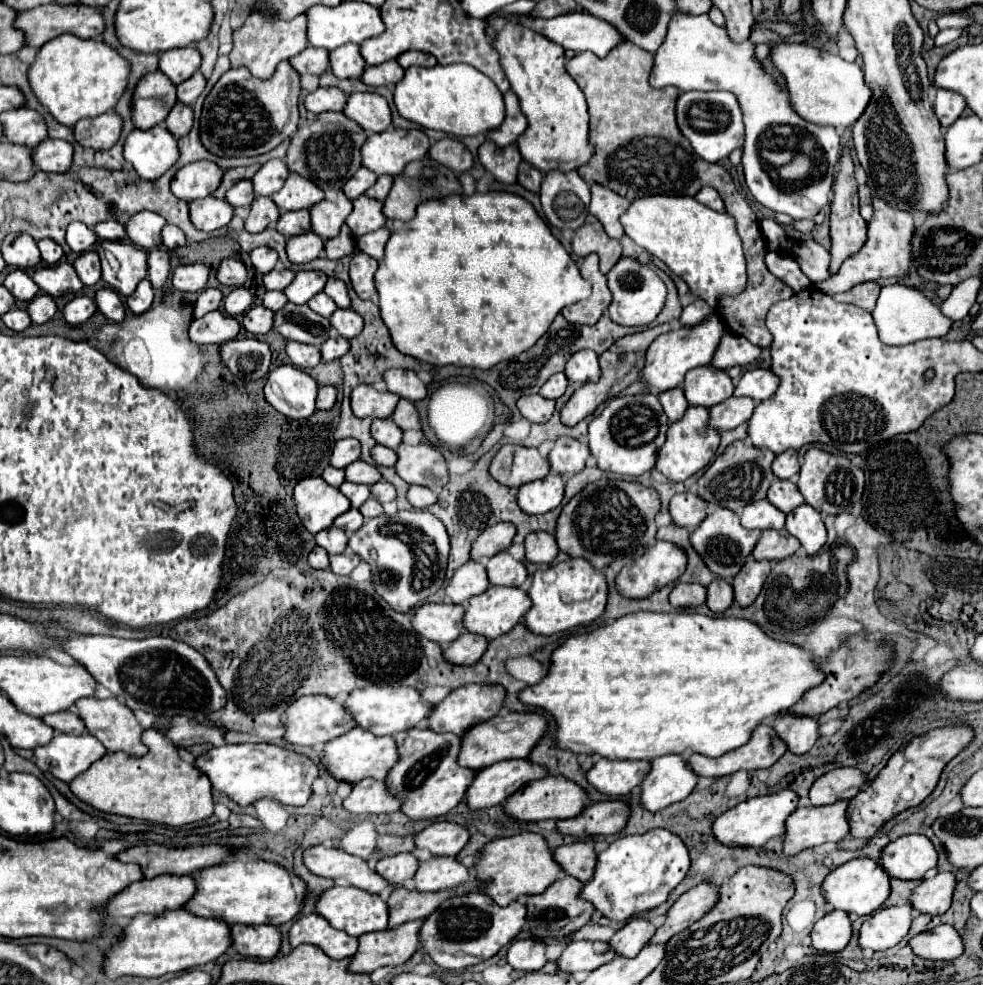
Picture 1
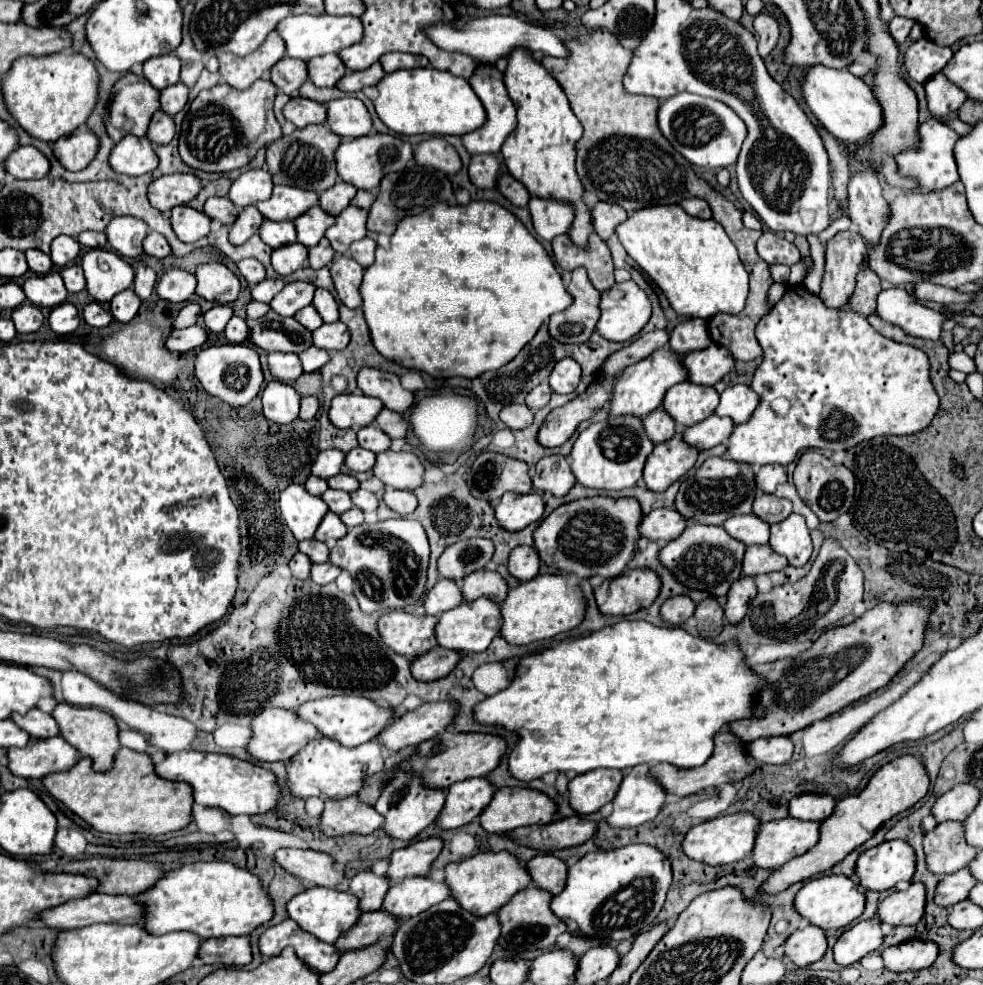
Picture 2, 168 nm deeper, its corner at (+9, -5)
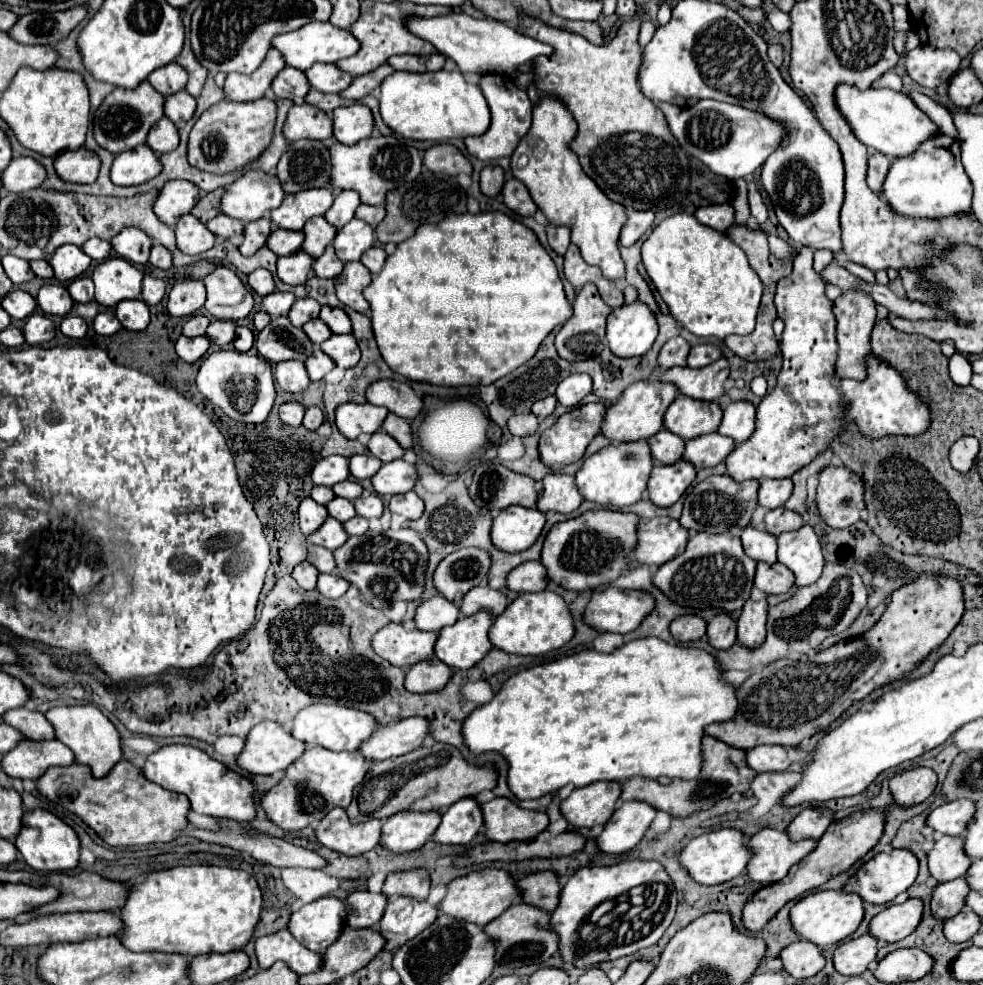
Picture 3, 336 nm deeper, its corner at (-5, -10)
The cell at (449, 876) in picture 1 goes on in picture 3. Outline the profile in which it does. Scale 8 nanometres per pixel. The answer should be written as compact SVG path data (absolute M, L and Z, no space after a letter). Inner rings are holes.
M398 896L390 900L386 912L378 924L382 936L388 940L386 950L406 944L428 928L438 916L438 906L426 900L410 900L410 896Z

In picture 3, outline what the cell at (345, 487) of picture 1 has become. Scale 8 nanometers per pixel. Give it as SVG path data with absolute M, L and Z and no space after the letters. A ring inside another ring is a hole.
M334 498L334 500L330 500L326 504L326 508L328 508L330 516L336 518L336 520L340 520L340 522L346 522L346 520L350 520L350 518L356 516L354 504L350 500L346 500L346 498Z

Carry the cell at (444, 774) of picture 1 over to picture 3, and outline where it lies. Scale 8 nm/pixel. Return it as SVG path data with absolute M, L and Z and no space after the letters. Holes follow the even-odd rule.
M398 812L384 820L380 844L392 852L422 848L438 828L438 812Z

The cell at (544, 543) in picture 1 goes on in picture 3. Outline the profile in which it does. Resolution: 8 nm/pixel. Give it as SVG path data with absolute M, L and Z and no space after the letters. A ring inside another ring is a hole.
M540 560L522 562L508 574L506 584L514 592L542 592L548 584L548 574Z

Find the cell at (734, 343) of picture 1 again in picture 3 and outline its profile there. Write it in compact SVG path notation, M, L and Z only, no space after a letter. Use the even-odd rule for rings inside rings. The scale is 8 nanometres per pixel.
M726 358L708 364L706 368L674 366L660 380L674 382L680 388L680 394L698 398L698 400L720 400L724 398L724 382L730 376L730 364Z

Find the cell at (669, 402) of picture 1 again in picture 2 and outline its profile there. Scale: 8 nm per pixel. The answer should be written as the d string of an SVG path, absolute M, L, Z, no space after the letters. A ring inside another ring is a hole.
M660 407L656 411L652 411L652 415L646 415L642 423L644 423L648 439L654 445L660 445L660 443L672 439L676 433L676 425L672 423L672 419L668 419L668 415L664 415L664 411L660 411Z

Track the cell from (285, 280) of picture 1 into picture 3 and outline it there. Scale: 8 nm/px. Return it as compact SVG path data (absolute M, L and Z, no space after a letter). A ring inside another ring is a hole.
M272 292L268 296L264 296L262 300L262 310L266 310L270 316L274 314L286 314L288 308L294 304L294 294L292 292Z

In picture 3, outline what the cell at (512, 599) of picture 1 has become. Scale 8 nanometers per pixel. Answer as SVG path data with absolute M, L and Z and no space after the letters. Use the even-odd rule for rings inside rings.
M476 612L474 616L460 616L454 624L446 626L438 634L434 646L436 658L450 668L470 668L494 646L486 632L490 632L490 612Z

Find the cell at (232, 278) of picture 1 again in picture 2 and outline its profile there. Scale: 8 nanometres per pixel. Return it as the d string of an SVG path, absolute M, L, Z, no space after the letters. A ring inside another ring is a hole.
M210 261L196 269L196 295L218 305L230 305L240 293L238 277L222 263Z

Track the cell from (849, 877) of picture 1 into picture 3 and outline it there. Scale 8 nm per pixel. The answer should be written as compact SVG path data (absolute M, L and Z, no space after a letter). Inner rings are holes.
M820 890L800 898L790 910L790 920L800 938L818 944L820 948L828 944L838 944L852 936L864 918L864 900L854 892L842 890Z

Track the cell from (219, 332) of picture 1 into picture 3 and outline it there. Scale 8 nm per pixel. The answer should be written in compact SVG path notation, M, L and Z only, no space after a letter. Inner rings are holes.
M180 336L176 340L176 354L184 360L184 362L196 362L200 360L210 348L210 340L206 336L196 336L196 338L186 338Z

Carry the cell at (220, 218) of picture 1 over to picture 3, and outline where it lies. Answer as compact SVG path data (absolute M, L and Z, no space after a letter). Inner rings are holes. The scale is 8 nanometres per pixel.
M192 214L182 216L178 220L174 232L176 232L178 248L184 254L206 252L208 248L214 246L214 240L216 240L216 236L200 220L196 220L196 216L192 216Z

